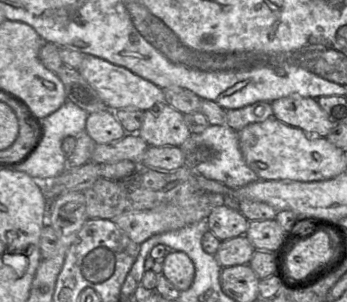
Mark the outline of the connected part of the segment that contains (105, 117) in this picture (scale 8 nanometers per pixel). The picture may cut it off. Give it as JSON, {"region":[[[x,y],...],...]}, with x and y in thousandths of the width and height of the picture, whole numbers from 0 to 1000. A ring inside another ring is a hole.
{"region":[[[314,361],[256,377],[248,437],[280,480],[340,467],[366,444],[331,371]]]}

